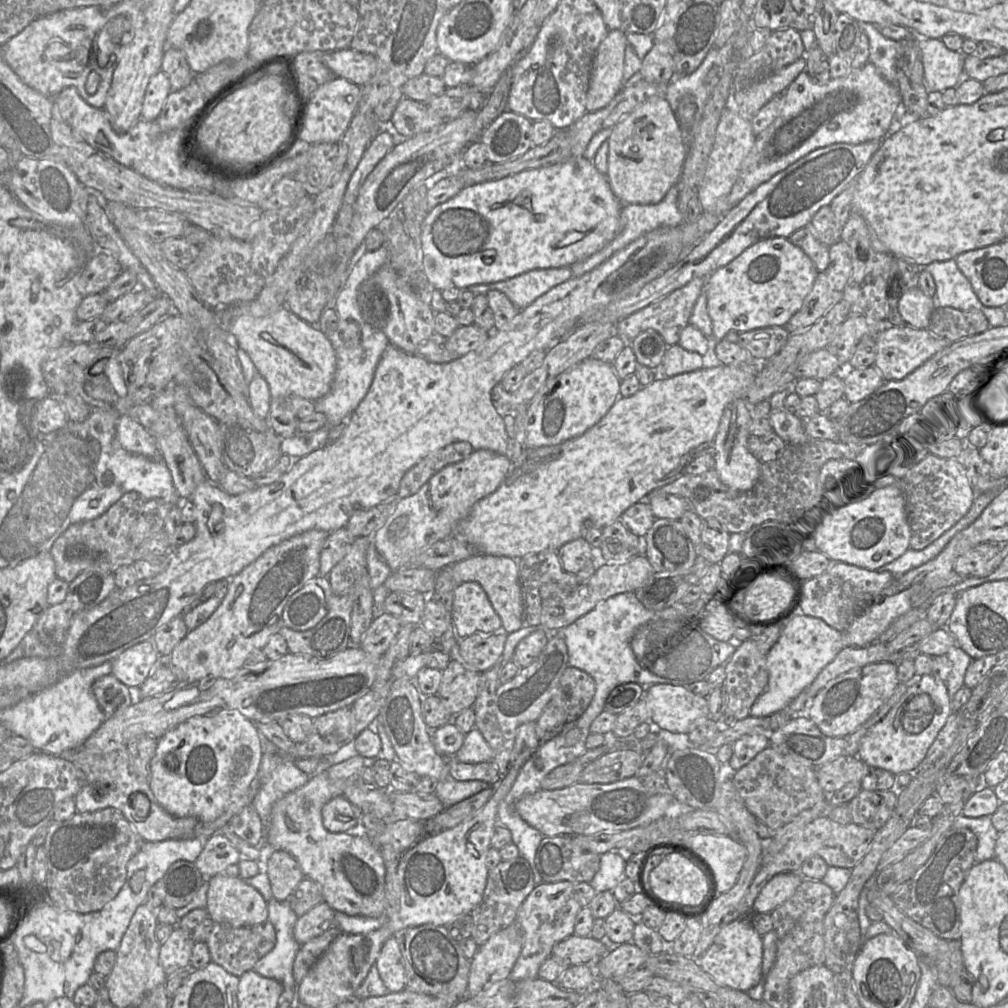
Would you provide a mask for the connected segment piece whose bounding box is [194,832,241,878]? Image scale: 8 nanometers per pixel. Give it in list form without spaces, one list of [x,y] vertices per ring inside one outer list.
[[[217,832],[206,839],[194,865],[204,877],[210,878],[221,874],[229,865],[238,864],[240,859],[241,855],[229,840]]]

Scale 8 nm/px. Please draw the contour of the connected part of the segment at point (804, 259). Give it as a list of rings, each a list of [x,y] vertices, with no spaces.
[[[788,238],[763,239],[750,246],[728,265],[706,278],[713,339],[721,341],[730,330],[746,332],[785,326],[801,308],[818,273],[811,259]]]

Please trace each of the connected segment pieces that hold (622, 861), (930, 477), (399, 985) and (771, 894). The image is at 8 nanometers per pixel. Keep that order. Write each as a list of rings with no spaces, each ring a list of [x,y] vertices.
[[[609,851],[600,855],[600,867],[590,885],[598,892],[612,891],[625,875],[626,854]]]
[[[927,453],[905,475],[895,479],[904,497],[906,518],[911,529],[909,548],[913,550],[924,549],[954,526],[974,501],[974,489],[957,458]]]
[[[395,937],[389,938],[384,943],[375,965],[384,985],[391,993],[406,989],[404,959]]]
[[[780,873],[774,876],[756,897],[751,914],[773,912],[795,893],[803,879],[799,873]]]

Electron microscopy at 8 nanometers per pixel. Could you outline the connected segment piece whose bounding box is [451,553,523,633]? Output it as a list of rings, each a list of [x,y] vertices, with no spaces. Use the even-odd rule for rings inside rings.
[[[477,553],[452,564],[451,570],[457,584],[474,581],[481,585],[488,601],[501,620],[502,630],[505,633],[511,633],[523,626],[522,593],[516,559]]]

